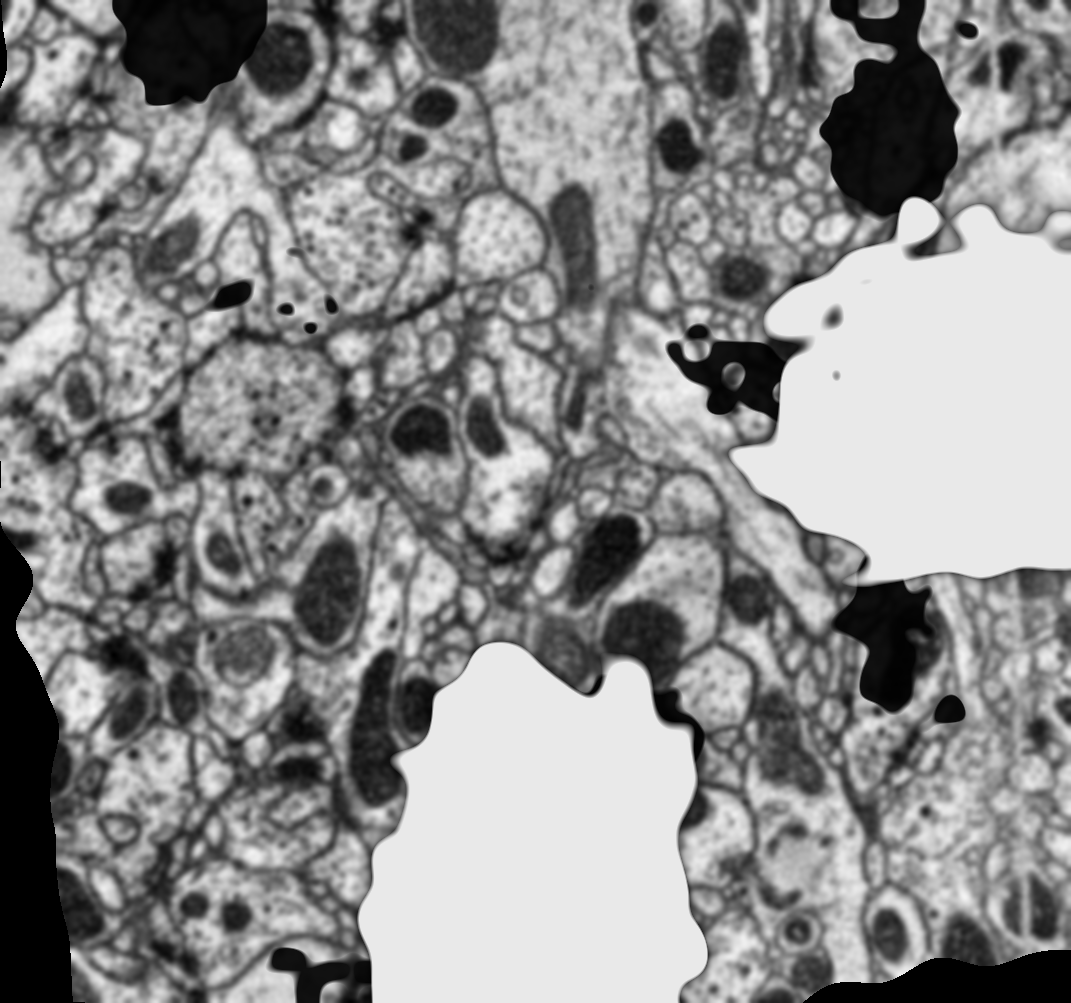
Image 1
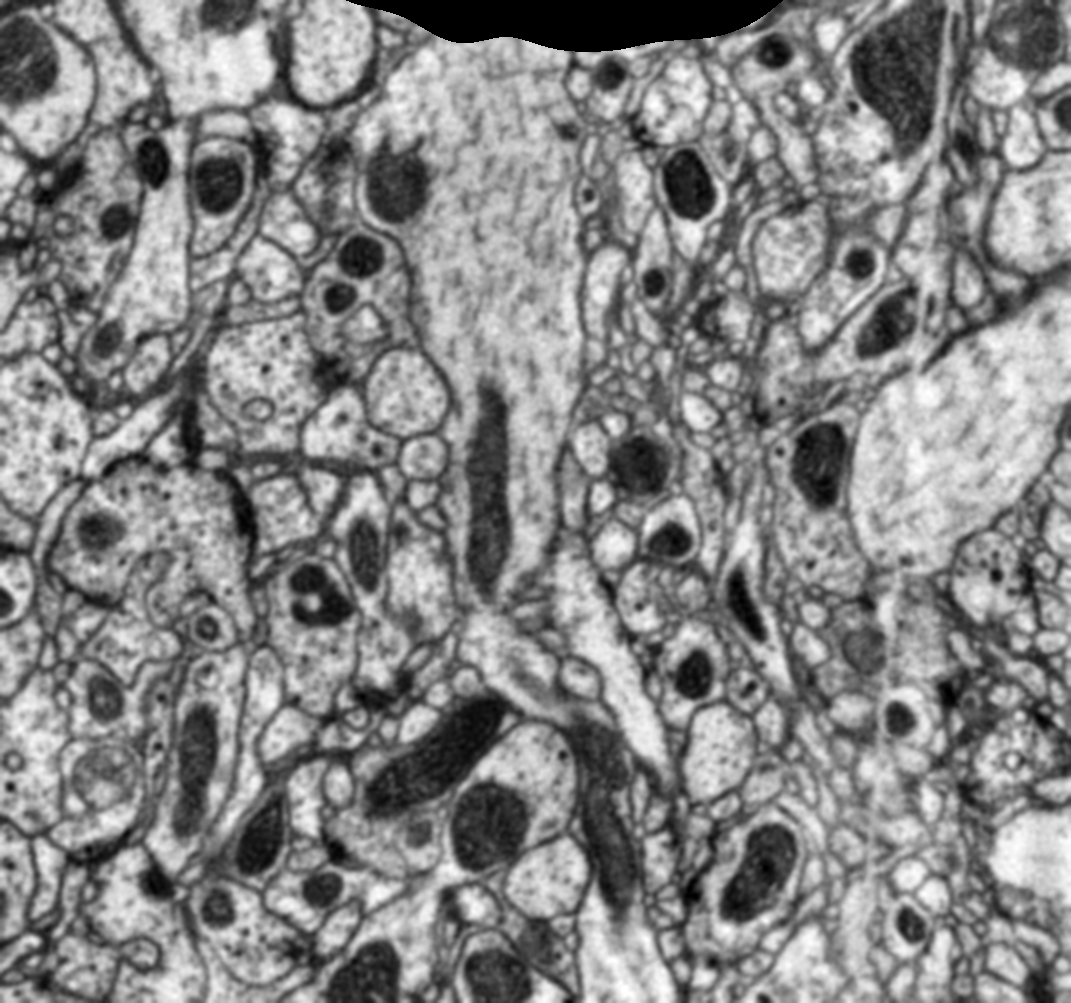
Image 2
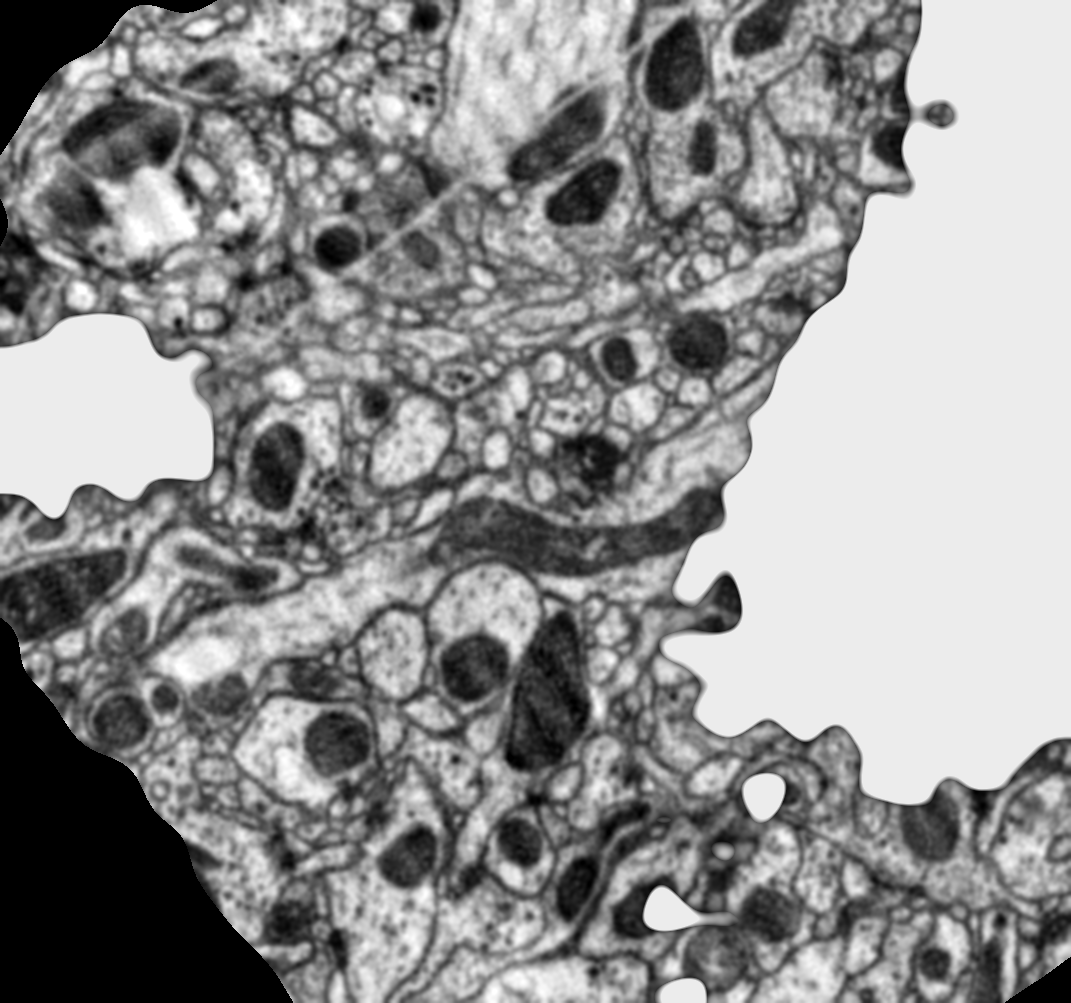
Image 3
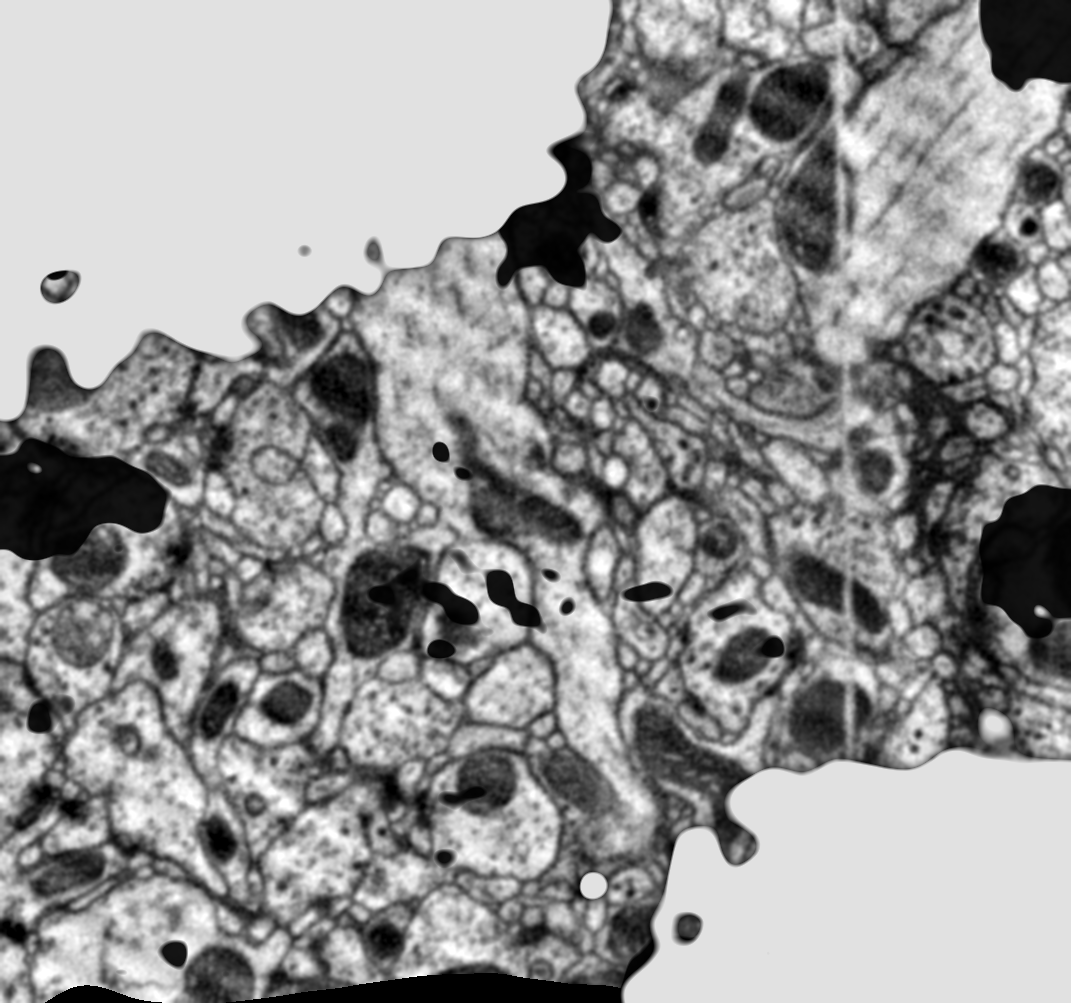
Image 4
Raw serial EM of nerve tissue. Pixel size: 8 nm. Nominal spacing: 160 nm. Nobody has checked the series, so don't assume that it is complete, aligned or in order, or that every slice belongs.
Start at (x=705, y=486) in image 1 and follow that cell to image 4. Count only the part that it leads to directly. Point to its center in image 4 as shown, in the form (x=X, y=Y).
(x=571, y=459)

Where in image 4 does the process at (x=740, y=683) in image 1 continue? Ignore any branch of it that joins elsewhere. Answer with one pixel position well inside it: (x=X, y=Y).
(x=521, y=686)

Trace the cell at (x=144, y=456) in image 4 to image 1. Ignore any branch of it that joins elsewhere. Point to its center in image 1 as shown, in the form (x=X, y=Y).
(x=328, y=484)

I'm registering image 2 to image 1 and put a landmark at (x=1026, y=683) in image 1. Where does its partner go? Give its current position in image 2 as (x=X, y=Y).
(x=874, y=904)

